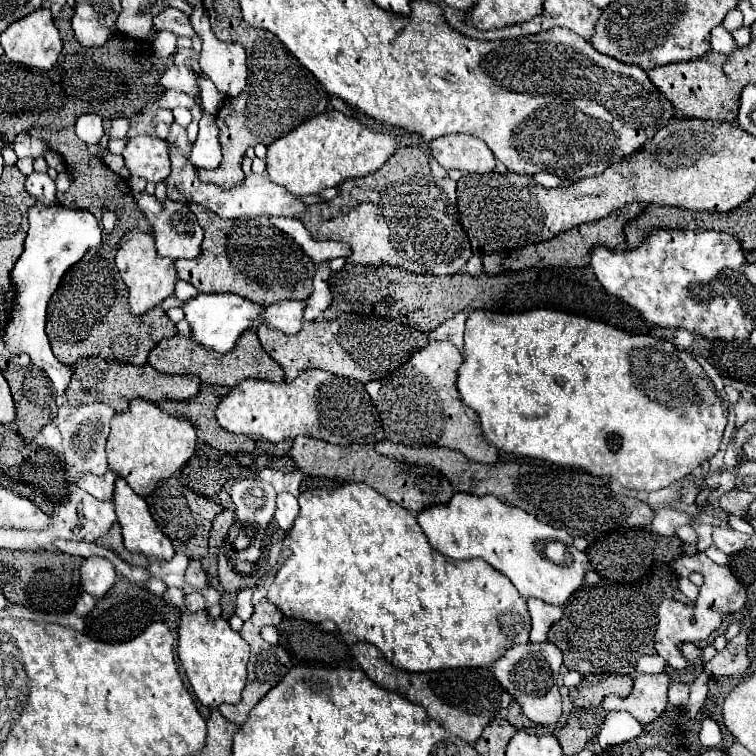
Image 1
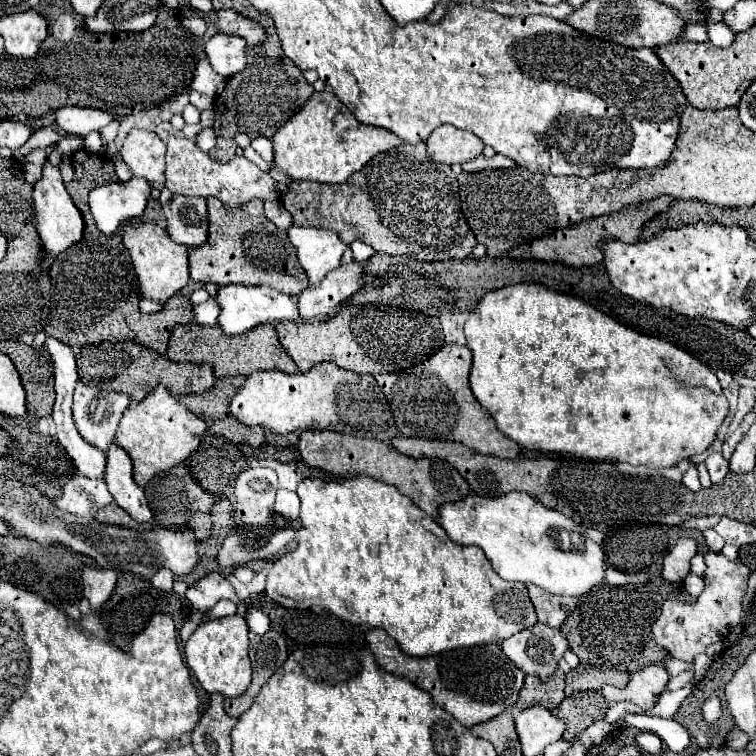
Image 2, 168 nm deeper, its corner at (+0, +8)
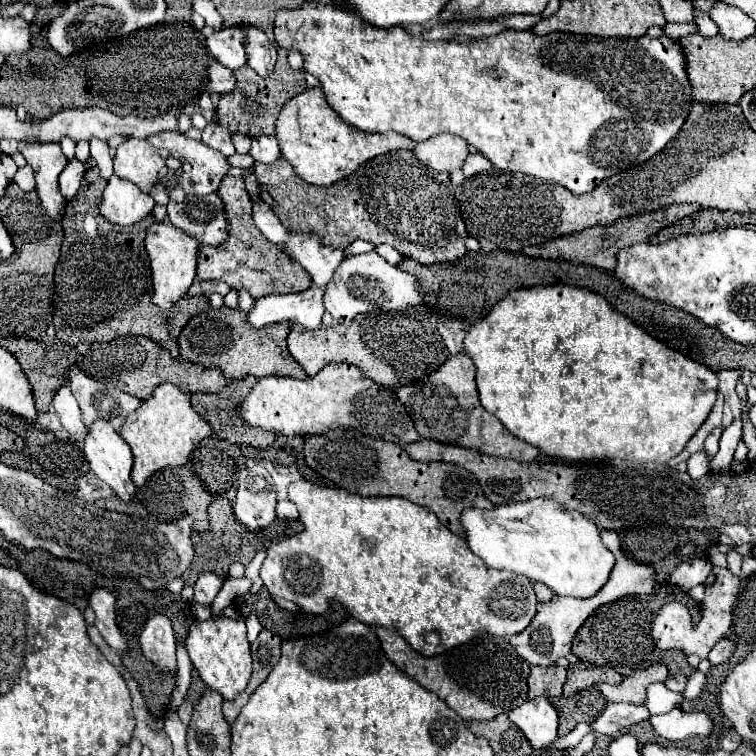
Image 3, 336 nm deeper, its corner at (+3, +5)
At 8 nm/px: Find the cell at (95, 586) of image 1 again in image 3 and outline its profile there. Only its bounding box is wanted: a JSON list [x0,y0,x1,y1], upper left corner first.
[89,589,129,655]

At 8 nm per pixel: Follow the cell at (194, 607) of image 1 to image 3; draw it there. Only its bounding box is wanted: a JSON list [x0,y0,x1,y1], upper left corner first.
[193,573,223,605]

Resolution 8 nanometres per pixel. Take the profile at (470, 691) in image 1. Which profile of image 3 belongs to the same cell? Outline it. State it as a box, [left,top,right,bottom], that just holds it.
[377,627,529,721]

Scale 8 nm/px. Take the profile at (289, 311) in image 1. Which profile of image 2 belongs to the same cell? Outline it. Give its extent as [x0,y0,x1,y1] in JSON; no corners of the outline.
[298,262,362,322]

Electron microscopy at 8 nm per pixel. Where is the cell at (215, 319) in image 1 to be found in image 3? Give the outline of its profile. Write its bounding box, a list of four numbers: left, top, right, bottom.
[247,285,325,329]

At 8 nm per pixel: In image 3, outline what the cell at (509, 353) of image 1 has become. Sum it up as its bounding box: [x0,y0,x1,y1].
[465,285,717,463]

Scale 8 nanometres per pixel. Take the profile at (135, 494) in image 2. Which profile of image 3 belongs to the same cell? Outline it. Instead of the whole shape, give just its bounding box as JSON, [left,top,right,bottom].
[83,419,135,503]

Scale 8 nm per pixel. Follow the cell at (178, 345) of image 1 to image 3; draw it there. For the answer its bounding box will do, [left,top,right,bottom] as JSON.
[179,307,307,379]

